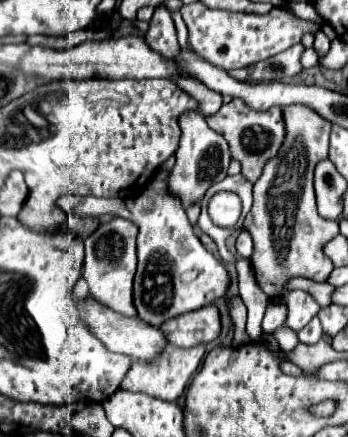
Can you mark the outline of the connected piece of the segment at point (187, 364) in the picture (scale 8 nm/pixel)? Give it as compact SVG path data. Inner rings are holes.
M167 345L161 351L161 355L151 363L133 361L131 369L127 371L127 375L121 381L121 389L133 391L133 393L145 393L149 397L157 397L157 399L163 399L163 401L177 401L177 397L183 395L191 377L199 369L203 357L205 357L205 347L203 345L195 345L191 349L181 349L181 347Z

